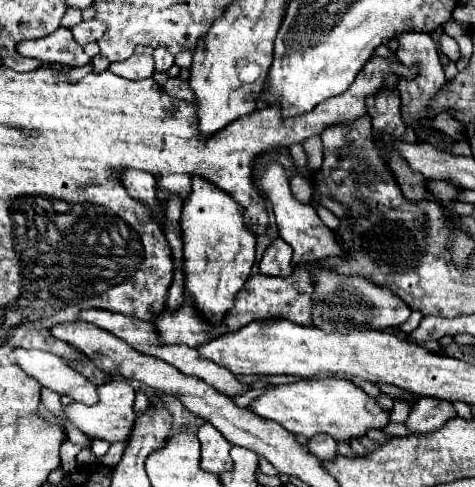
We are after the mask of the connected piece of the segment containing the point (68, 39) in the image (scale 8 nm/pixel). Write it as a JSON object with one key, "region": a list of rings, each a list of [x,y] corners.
{"region":[[[59,27],[55,33],[35,41],[23,41],[17,45],[17,51],[25,57],[33,57],[45,63],[61,63],[61,65],[87,65],[91,59],[83,51],[81,45],[75,43],[69,29]]]}

